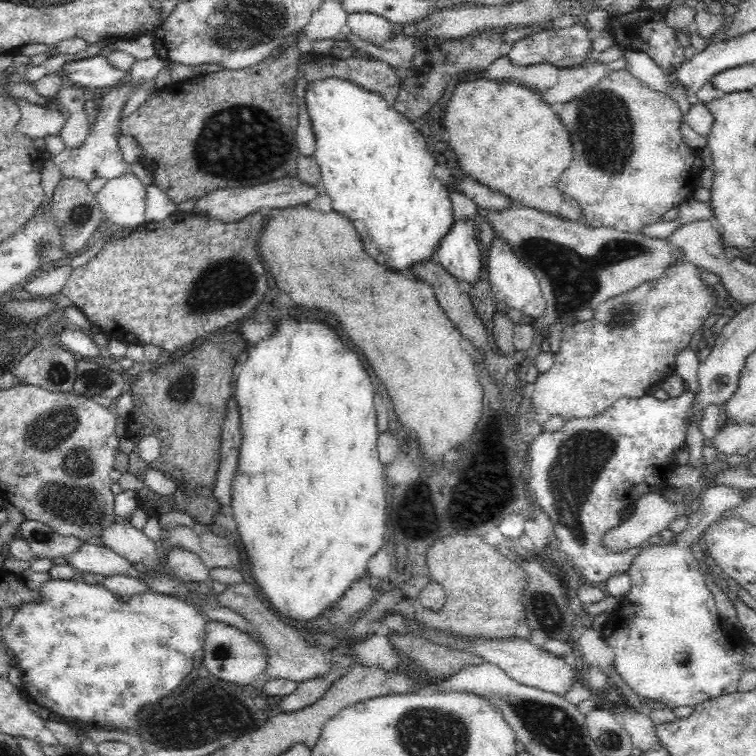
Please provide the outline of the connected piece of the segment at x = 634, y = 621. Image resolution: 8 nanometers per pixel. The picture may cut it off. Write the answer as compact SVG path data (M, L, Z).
M712 486L701 494L702 502L698 510L690 515L689 526L676 536L674 544L668 546L650 545L645 548L633 560L627 571L632 588L626 596L628 610L624 612L624 604L616 610L617 616L623 615L630 620L615 619L615 615L609 619L608 626L602 632L602 640L612 648L614 653L614 670L626 681L628 688L639 698L663 702L671 708L678 706L695 706L733 693L737 690L738 680L745 672L744 657L747 653L747 643L738 635L731 635L730 628L724 620L720 620L715 596L707 588L707 572L700 561L693 556L691 548L702 540L705 529L722 518L722 512L740 504L749 494L746 490L738 490L729 486Z

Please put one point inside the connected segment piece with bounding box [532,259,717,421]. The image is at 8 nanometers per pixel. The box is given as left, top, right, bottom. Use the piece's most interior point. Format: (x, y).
(631, 340)

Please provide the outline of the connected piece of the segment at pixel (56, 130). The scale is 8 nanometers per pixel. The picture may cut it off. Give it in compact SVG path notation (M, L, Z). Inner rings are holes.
M22 98L11 99L16 104L21 113L21 120L16 125L17 134L24 135L25 138L44 138L44 136L56 136L60 134L60 129L66 123L66 115L60 111L50 110L38 104L29 104Z

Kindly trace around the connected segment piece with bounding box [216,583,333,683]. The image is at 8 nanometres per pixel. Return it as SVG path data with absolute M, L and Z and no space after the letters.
M242 583L228 585L222 594L216 595L216 601L218 601L218 606L225 606L240 613L251 624L252 630L259 633L259 640L263 640L263 644L269 650L268 667L262 674L262 678L266 680L282 678L300 683L328 675L333 666L331 666L327 653L307 642L303 634L286 626L284 621L280 622L276 613L264 606L264 602L258 595L252 586Z

